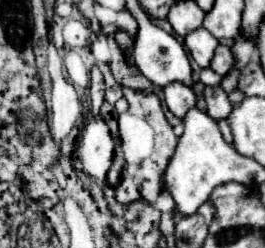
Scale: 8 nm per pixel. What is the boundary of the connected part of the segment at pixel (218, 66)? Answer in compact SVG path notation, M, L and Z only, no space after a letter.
M218 46L216 48L216 54L214 54L214 60L212 60L212 70L220 76L226 76L234 66L234 54L228 46Z

